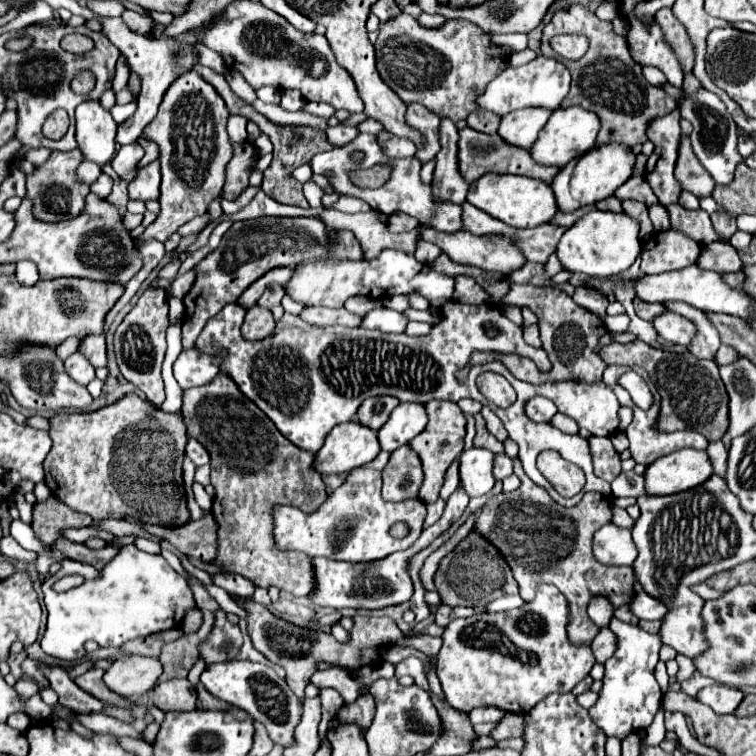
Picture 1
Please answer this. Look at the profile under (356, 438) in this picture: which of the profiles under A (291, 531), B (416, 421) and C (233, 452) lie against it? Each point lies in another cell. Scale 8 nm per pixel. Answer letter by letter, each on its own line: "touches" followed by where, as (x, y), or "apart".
A: touches (355, 468)
B: touches (378, 440)
C: touches (313, 467)

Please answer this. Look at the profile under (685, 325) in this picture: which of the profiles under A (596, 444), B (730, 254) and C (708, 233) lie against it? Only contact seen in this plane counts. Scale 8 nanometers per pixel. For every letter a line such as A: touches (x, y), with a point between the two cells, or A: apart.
A: apart
B: apart
C: apart

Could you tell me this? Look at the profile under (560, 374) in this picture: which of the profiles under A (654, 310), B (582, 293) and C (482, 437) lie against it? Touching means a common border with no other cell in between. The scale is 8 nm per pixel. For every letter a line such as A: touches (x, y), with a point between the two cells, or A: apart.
A: apart
B: touches (586, 308)
C: apart

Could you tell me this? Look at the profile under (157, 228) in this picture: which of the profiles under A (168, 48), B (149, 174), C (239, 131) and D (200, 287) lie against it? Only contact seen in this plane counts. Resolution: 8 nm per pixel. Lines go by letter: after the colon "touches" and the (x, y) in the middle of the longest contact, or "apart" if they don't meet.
A: touches (161, 101)
B: touches (160, 178)
C: touches (227, 131)
D: apart

